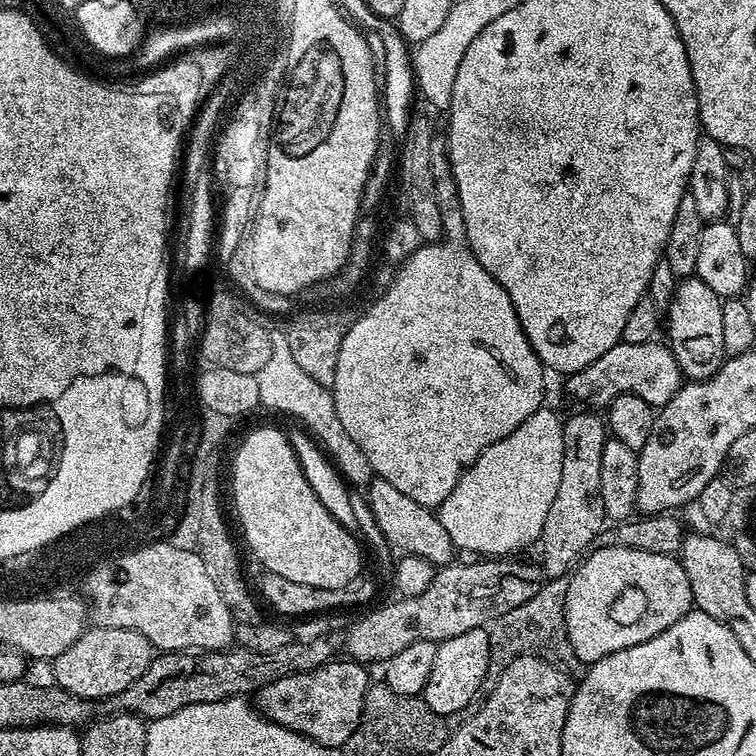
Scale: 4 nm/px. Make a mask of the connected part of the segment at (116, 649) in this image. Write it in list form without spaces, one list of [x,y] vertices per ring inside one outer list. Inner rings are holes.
[[[89,627],[62,654],[50,662],[55,687],[66,690],[83,700],[103,702],[126,690],[150,666],[154,655],[152,643],[134,630]]]

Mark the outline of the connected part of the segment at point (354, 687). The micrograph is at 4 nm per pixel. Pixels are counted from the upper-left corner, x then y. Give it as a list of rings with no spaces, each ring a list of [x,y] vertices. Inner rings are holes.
[[[333,658],[328,663],[318,666],[313,672],[290,674],[286,678],[278,678],[278,682],[270,682],[270,686],[262,686],[254,694],[254,707],[267,720],[278,726],[286,726],[286,730],[294,730],[314,742],[327,748],[343,749],[344,743],[358,730],[358,722],[362,718],[363,702],[370,683],[369,669],[351,658]]]

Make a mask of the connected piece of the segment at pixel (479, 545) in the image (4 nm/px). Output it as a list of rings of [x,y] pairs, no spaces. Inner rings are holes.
[[[542,406],[530,414],[530,418],[526,418],[518,430],[491,444],[470,467],[464,469],[458,486],[454,486],[450,498],[446,498],[438,509],[442,526],[446,526],[446,534],[450,534],[453,545],[457,549],[478,551],[484,558],[504,558],[519,553],[516,551],[527,544],[535,545],[542,534],[550,502],[554,502],[558,494],[563,453],[564,425],[561,417],[556,417],[548,406]]]

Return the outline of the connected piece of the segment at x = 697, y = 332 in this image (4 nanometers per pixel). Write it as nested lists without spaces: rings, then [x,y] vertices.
[[[681,279],[666,313],[666,343],[680,367],[681,377],[689,381],[708,380],[726,359],[722,342],[722,308],[724,300],[706,282]]]

